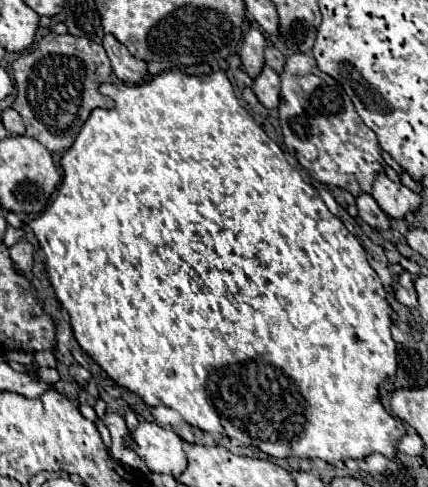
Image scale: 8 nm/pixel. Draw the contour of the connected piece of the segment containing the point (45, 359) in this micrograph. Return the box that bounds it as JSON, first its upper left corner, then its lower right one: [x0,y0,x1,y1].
[34,349,56,367]

